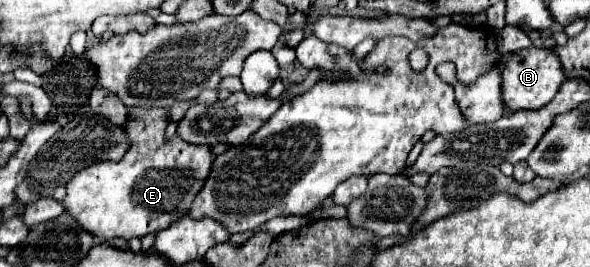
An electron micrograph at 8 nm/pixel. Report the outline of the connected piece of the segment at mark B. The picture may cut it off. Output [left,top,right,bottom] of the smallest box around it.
[502,47,564,111]

